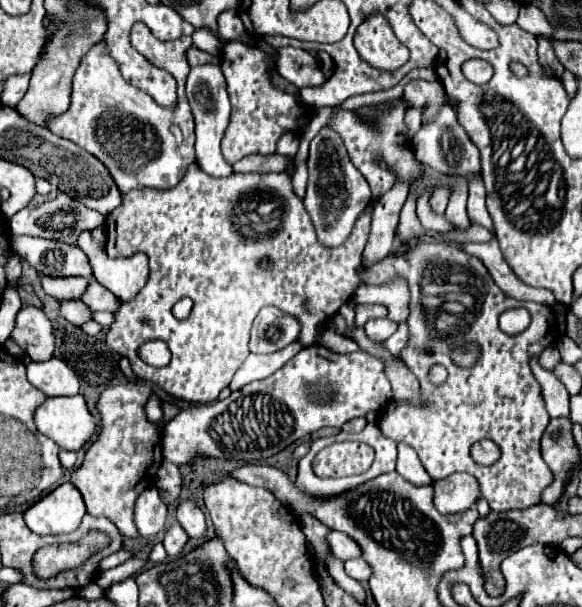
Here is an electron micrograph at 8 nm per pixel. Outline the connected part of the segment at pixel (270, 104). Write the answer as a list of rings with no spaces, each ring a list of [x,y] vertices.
[[[228,42],[224,45],[222,54],[224,56],[220,68],[228,82],[228,96],[232,104],[230,122],[222,138],[224,159],[233,164],[248,154],[276,152],[278,138],[288,130],[296,130],[296,118],[304,114],[304,108],[300,106],[300,98],[294,94],[280,92],[270,84],[268,58],[258,47]]]

